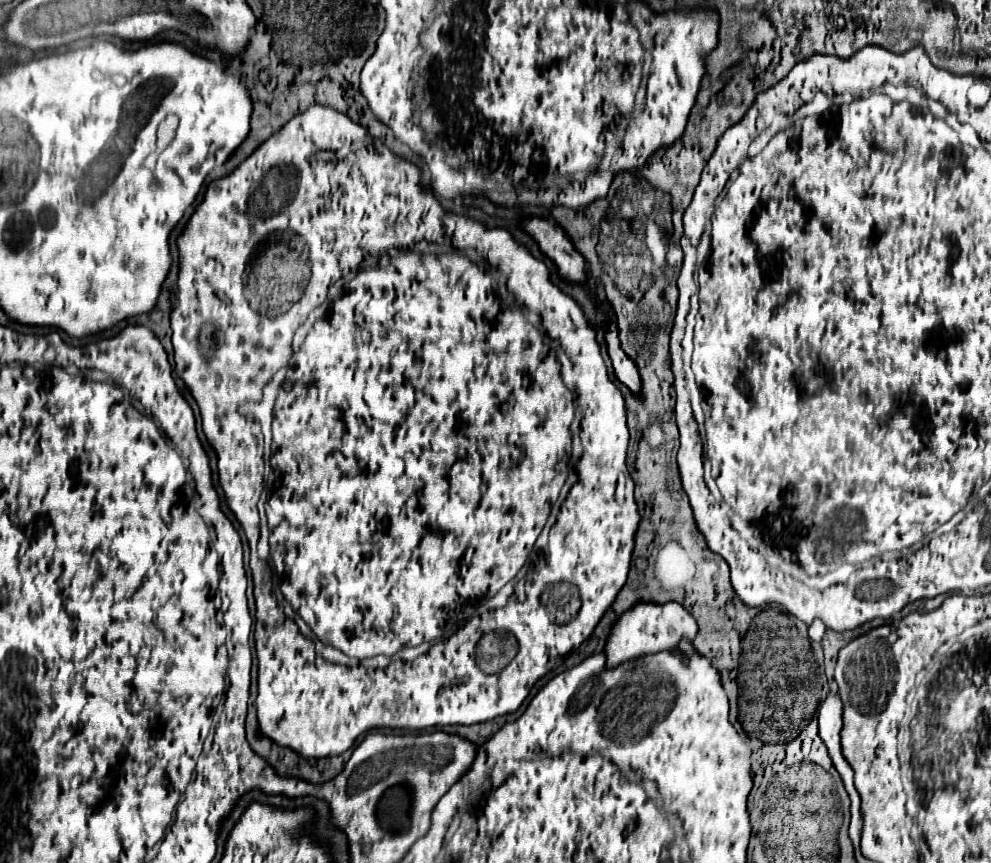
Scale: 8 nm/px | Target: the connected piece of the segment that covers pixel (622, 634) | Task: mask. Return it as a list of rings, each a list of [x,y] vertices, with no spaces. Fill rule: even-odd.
[[[639,603],[631,611],[623,613],[621,621],[615,623],[613,633],[605,645],[607,667],[615,667],[623,661],[631,661],[631,659],[643,657],[647,653],[675,649],[683,637],[693,641],[695,635],[697,635],[697,623],[691,617],[691,613],[685,607],[681,607],[679,603],[665,603],[665,605]]]

